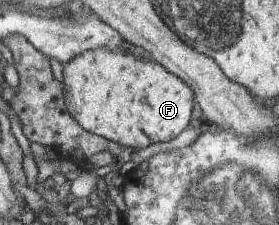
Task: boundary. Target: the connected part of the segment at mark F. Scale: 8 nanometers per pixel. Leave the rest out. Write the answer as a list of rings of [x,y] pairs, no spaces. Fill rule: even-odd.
[[[89,49],[63,65],[63,83],[67,107],[79,125],[125,147],[132,146],[141,131],[151,141],[169,141],[194,125],[193,87],[164,65],[141,61],[129,51]]]

